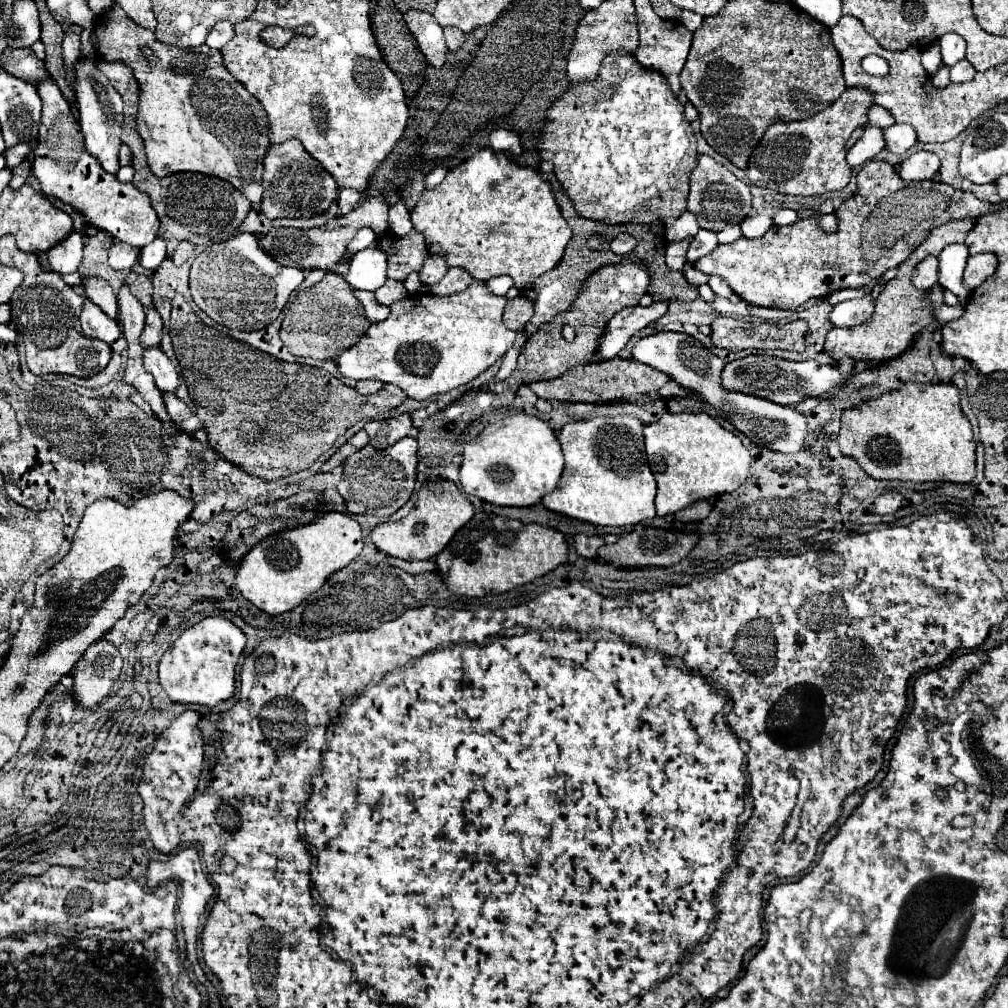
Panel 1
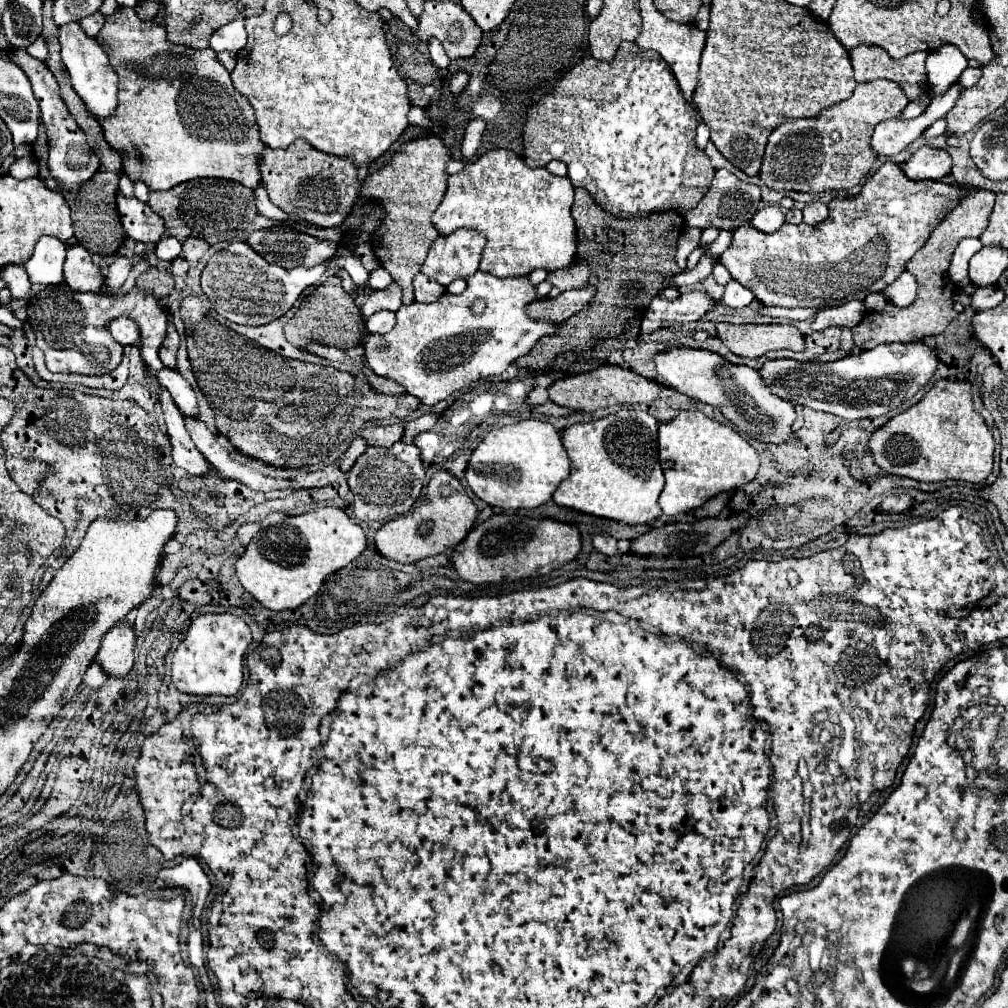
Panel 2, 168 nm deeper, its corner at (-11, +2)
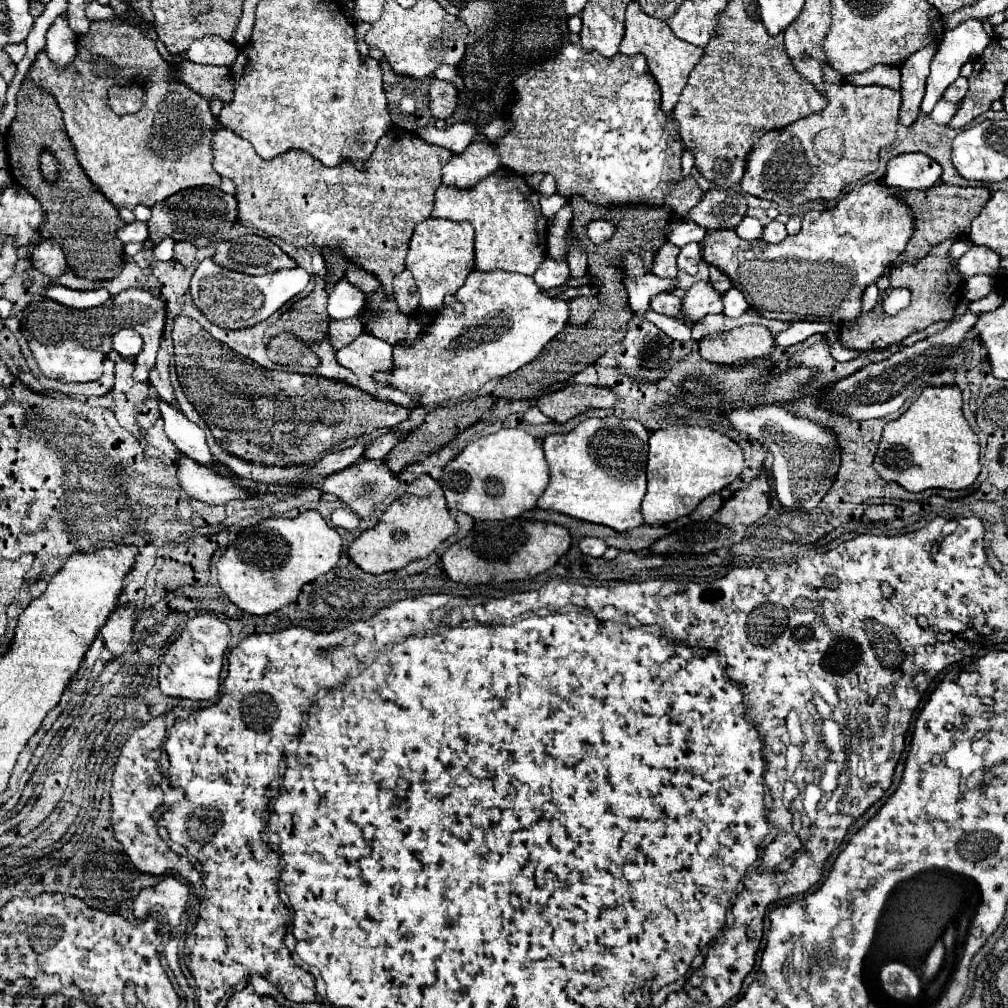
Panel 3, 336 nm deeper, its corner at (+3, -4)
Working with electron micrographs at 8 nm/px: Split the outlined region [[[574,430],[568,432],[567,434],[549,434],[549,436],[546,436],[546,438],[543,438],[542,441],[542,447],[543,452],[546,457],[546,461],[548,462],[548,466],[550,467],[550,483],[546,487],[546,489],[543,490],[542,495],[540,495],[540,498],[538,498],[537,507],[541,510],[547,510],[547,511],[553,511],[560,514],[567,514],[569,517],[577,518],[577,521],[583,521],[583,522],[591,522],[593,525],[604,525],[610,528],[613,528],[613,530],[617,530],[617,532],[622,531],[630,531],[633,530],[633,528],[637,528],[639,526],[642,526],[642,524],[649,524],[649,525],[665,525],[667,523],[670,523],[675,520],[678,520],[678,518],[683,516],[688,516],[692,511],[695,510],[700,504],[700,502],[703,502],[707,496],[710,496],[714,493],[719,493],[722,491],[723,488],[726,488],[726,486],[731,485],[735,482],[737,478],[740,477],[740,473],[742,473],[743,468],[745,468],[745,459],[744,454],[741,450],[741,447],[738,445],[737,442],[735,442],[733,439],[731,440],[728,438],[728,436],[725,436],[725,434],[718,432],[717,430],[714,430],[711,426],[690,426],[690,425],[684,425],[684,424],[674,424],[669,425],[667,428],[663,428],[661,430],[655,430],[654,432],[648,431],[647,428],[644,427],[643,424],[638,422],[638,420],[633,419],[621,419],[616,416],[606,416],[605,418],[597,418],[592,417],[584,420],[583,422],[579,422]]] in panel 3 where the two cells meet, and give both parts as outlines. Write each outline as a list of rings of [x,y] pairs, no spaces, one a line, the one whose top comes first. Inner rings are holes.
[[[616,416],[592,417],[579,422],[567,434],[549,434],[543,438],[543,452],[550,467],[550,483],[538,498],[541,510],[567,514],[577,521],[604,525],[617,532],[630,531],[645,524],[642,516],[642,499],[647,491],[646,460],[651,432],[638,420],[621,419]]]
[[[674,424],[651,432],[646,460],[647,491],[641,505],[644,522],[665,525],[688,516],[707,496],[733,484],[745,468],[744,460],[738,443],[711,426]]]

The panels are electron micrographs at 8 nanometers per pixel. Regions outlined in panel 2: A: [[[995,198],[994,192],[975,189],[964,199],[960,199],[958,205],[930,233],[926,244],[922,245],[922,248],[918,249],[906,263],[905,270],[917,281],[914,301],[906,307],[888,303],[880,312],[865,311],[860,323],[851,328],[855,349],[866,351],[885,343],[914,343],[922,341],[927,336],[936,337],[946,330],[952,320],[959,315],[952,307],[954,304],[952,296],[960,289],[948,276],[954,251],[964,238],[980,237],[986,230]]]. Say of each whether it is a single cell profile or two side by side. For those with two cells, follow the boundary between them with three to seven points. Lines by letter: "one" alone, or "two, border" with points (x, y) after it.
A: one

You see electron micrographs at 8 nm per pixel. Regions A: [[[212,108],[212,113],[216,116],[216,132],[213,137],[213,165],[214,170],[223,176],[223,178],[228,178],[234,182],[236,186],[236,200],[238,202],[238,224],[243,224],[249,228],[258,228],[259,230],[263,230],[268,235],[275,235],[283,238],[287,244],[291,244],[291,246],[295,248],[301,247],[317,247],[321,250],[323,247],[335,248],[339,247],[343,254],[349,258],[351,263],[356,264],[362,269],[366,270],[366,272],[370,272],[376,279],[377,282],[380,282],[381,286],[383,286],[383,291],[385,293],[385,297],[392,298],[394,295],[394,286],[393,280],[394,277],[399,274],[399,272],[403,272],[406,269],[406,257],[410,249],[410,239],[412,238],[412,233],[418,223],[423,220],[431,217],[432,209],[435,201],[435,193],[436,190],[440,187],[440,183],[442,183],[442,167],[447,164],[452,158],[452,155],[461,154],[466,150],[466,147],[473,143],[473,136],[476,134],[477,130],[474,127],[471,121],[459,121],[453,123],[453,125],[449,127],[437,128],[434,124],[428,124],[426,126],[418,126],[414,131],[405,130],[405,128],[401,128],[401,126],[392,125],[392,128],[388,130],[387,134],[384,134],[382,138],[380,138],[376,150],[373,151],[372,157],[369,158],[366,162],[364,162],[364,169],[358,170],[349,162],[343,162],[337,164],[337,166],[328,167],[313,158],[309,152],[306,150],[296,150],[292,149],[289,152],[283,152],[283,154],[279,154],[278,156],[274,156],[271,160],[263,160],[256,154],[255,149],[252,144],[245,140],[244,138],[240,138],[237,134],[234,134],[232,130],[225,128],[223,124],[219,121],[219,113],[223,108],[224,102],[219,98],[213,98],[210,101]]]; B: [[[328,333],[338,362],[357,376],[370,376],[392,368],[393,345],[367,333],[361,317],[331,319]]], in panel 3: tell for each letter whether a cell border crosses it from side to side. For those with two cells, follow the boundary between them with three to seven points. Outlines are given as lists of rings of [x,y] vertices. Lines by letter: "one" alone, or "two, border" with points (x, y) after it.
A: two, border (412, 132), (430, 143), (442, 145), (453, 154)
B: two, border (365, 332), (360, 333), (347, 345), (336, 350)

